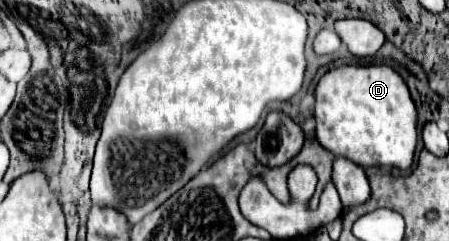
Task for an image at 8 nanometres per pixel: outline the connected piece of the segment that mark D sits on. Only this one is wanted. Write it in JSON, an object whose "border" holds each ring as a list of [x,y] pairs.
{"border":[[[341,66],[329,70],[315,88],[317,142],[335,158],[347,158],[363,168],[383,166],[409,170],[417,146],[417,108],[407,84],[391,66]]]}

